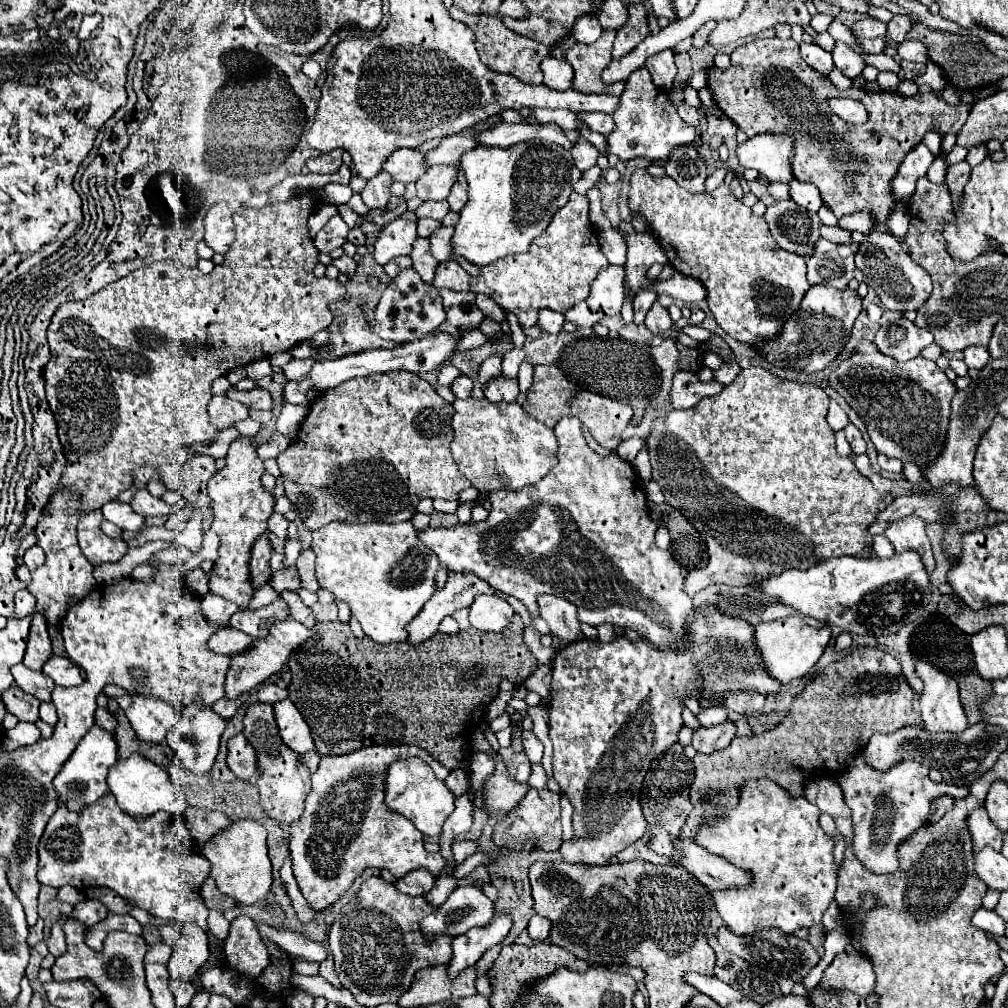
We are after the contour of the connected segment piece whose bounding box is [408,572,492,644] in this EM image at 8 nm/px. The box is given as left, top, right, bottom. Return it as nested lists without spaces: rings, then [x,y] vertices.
[[[450,572],[446,586],[424,604],[424,610],[416,616],[416,622],[408,626],[408,644],[418,644],[434,636],[440,622],[446,616],[452,616],[456,610],[470,608],[476,594],[492,594],[492,586],[488,586],[488,582],[480,580],[476,574]]]

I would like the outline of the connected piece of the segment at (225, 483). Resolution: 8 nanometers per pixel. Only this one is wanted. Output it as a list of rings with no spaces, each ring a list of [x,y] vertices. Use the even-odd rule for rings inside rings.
[[[238,438],[228,450],[226,466],[208,480],[208,496],[212,498],[210,530],[220,538],[220,556],[214,562],[212,572],[208,574],[208,586],[212,594],[234,602],[242,610],[248,610],[248,604],[254,596],[254,586],[248,574],[252,546],[266,532],[266,522],[274,514],[276,506],[274,494],[268,492],[260,482],[262,474],[264,464],[256,454],[252,438]]]

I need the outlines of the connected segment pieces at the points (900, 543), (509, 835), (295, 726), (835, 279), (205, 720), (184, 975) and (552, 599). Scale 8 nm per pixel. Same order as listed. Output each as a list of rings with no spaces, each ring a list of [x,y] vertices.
[[[906,516],[902,520],[892,522],[886,530],[884,536],[892,542],[896,552],[904,552],[904,550],[918,550],[924,558],[924,562],[928,564],[928,572],[934,570],[934,556],[932,556],[932,548],[930,548],[930,540],[924,532],[924,520],[920,516]]]
[[[528,790],[516,810],[506,814],[502,820],[496,822],[492,832],[492,840],[500,848],[516,850],[516,852],[530,852],[530,850],[558,850],[562,846],[562,826],[560,826],[560,796],[558,792],[542,790]]]
[[[282,700],[274,704],[274,718],[278,722],[280,736],[288,748],[292,748],[298,754],[306,754],[314,750],[310,728],[290,700]]]
[[[820,238],[814,246],[814,252],[806,256],[808,282],[846,288],[854,278],[854,254],[858,244],[834,244]]]
[[[194,702],[182,710],[180,722],[168,732],[166,743],[168,746],[172,746],[174,758],[177,756],[182,760],[188,770],[192,770],[194,774],[208,774],[214,764],[214,758],[218,754],[220,736],[222,736],[226,724],[228,724],[228,720],[218,716],[210,706],[200,706],[200,702]]]
[[[190,922],[180,928],[180,936],[172,946],[170,956],[170,976],[180,980],[192,980],[192,976],[208,960],[208,936],[206,932]]]
[[[540,596],[540,616],[548,622],[550,634],[564,642],[578,642],[584,638],[580,622],[576,622],[576,606],[556,596]]]

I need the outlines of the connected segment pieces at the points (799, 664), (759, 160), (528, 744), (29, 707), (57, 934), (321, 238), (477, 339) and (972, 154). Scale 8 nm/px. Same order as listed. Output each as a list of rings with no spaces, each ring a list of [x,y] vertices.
[[[796,616],[754,626],[754,642],[760,654],[760,660],[766,672],[770,674],[770,678],[774,678],[780,684],[788,684],[792,680],[802,678],[818,662],[824,648],[828,646],[828,640],[830,640],[828,628],[820,628],[820,630],[810,628]]]
[[[782,130],[776,134],[760,134],[754,138],[748,138],[744,144],[738,146],[738,160],[744,168],[754,168],[762,176],[766,176],[770,182],[782,182],[790,184],[794,180],[792,174],[792,158],[794,158],[794,138],[792,130]]]
[[[524,730],[522,732],[522,744],[524,744],[524,752],[528,756],[528,760],[532,764],[540,764],[542,762],[542,754],[544,754],[544,746],[542,742],[534,736],[532,730]]]
[[[10,686],[2,694],[2,702],[6,704],[8,712],[12,712],[14,716],[18,716],[24,722],[36,722],[38,720],[40,702],[32,694],[26,694],[22,688]]]
[[[62,916],[62,918],[52,926],[50,938],[46,940],[48,950],[50,950],[52,956],[62,956],[62,954],[66,952],[66,936],[64,936],[64,930],[62,930],[62,926],[66,924],[66,920],[68,920],[68,916]]]
[[[340,214],[332,216],[328,220],[328,224],[316,234],[314,238],[314,246],[322,252],[322,254],[330,254],[334,248],[342,246],[346,242],[346,236],[348,236],[348,224],[340,218]]]
[[[478,328],[472,332],[472,334],[468,334],[468,338],[464,338],[464,342],[460,344],[460,350],[470,350],[470,348],[478,348],[478,346],[482,346],[482,344],[486,344],[486,338],[488,338],[488,334],[484,334],[484,332],[480,332]]]
[[[978,144],[978,146],[970,148],[970,152],[968,152],[968,156],[966,156],[966,162],[968,162],[970,166],[976,166],[976,164],[980,164],[986,156],[988,156],[986,144]]]

